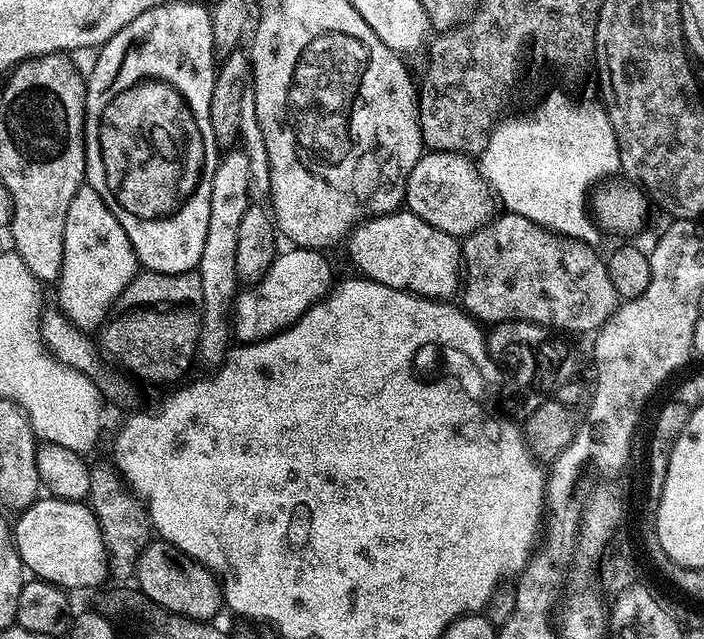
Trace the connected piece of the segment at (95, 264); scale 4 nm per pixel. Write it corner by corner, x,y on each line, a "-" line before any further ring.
85,182
70,198
70,210
66,210
66,230
62,242
62,266
60,279
55,285
60,299
59,311
81,330
99,329
107,321
116,306
116,299
126,290
128,283
138,275
137,245
121,217
108,209
106,201
96,188

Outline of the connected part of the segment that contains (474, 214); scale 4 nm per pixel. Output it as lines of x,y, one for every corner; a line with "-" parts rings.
425,151
408,175
404,204
407,211
422,218
422,222
430,222
430,226
457,238
483,228
493,219
495,208
498,208
477,161
471,155
459,152

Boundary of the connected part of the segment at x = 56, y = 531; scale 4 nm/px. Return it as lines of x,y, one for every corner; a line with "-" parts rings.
45,498
37,499
35,504
31,504
29,508
23,509
19,513
20,516
17,520
14,520
14,539
16,542
16,549
18,550
18,554
20,555
20,560
24,563
25,569
35,579
44,580
46,583
55,584
57,588
63,590
71,590
70,588
88,588
84,590
96,590
101,587
100,584
104,579
109,579
110,573
108,570
108,551
106,550
106,546
104,545
104,539
102,538
102,530
98,526
98,522
96,521
96,515
91,510
91,507
87,503
78,502
78,501
68,501
66,499
55,499
55,498
47,498
48,500
44,500

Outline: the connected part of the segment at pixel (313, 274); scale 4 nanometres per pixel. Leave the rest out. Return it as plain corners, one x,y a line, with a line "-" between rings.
295,246
281,251
259,283
247,287
234,301
234,336
241,345
269,340
298,322
312,305
332,291
332,264
323,251

